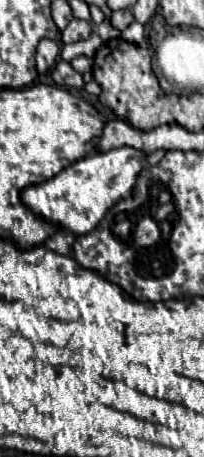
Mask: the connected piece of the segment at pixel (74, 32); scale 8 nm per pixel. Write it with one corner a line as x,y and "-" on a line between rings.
70,20
68,26
60,32
62,44
86,40
90,34
92,34
92,24
90,22
84,22
84,20

